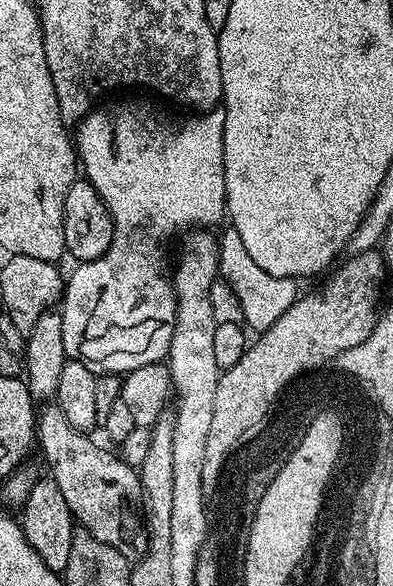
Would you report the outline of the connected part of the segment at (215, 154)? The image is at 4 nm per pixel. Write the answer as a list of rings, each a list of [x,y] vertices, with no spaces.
[[[100,106],[88,111],[74,130],[74,149],[78,155],[79,165],[86,181],[96,189],[98,196],[106,204],[112,217],[112,239],[110,248],[102,256],[89,262],[81,262],[76,271],[66,278],[62,295],[62,332],[69,359],[84,362],[101,374],[125,375],[134,368],[142,368],[142,364],[162,362],[168,357],[170,340],[174,336],[176,323],[176,289],[172,286],[170,277],[170,262],[168,258],[168,241],[176,234],[176,229],[187,231],[189,228],[212,228],[212,225],[226,214],[226,199],[224,197],[224,111],[220,108],[208,108],[197,118],[188,118],[185,122],[167,122],[156,114],[147,114],[144,110],[135,110],[132,106]]]

